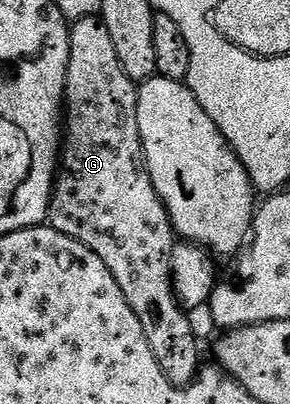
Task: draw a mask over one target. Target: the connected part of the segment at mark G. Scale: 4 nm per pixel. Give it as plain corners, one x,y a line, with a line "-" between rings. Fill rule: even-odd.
88,16
70,23
70,56
68,57
68,77
66,78
66,98
64,100
64,138
60,143
60,162
56,168
56,178
54,180
54,191
50,194
50,214
48,216
49,226
55,227
61,235
72,237
80,241
116,277
116,285
120,285
120,293
132,305
132,313
144,325
144,337
148,337
148,349
152,349
152,357
156,357
156,365
168,377
168,381
174,387
187,388
195,382
200,375
200,364
203,362
202,355
198,352
198,339
194,336
194,327
190,324
191,316
183,311
176,301
172,283
170,281
170,254
176,242
176,232
170,224
170,214
166,211
166,206
162,204
162,199
156,193
156,189
150,180
150,174
146,168
146,156
142,154
142,138
140,137
140,125
138,124
138,88
139,84
133,83
120,69
120,57
116,57
116,48
112,45
112,37
108,34
108,25
99,16

